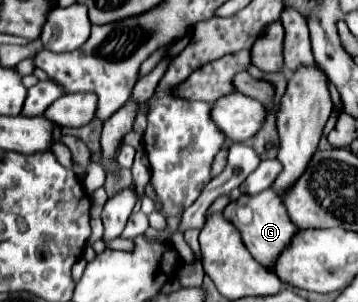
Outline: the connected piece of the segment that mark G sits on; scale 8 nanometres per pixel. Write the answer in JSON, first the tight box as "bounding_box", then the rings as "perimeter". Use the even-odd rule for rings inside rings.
{"bounding_box":[223,190,299,272],"perimeter":[[[265,190],[265,192],[257,194],[257,196],[245,196],[243,194],[243,196],[239,196],[239,200],[229,202],[227,208],[223,210],[223,214],[225,214],[225,218],[229,222],[233,222],[239,228],[239,232],[243,236],[243,242],[245,242],[247,250],[251,252],[251,256],[261,266],[265,266],[269,272],[273,272],[275,262],[277,262],[277,256],[281,256],[281,252],[291,244],[293,236],[297,236],[297,232],[299,232],[299,228],[291,222],[285,204],[279,200],[279,196],[275,196],[273,190]],[[241,206],[247,206],[247,208],[253,210],[253,220],[249,224],[245,224],[245,226],[237,218],[237,208],[241,208]]]}

